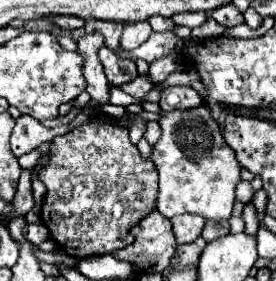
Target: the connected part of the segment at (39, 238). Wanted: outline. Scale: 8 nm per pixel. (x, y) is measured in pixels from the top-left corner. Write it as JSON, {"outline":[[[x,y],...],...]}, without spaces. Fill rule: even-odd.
{"outline":[[[26,225],[24,229],[22,229],[22,235],[28,239],[28,241],[32,241],[32,245],[40,245],[42,241],[46,241],[46,237],[48,237],[48,229],[44,227],[44,225]]]}

